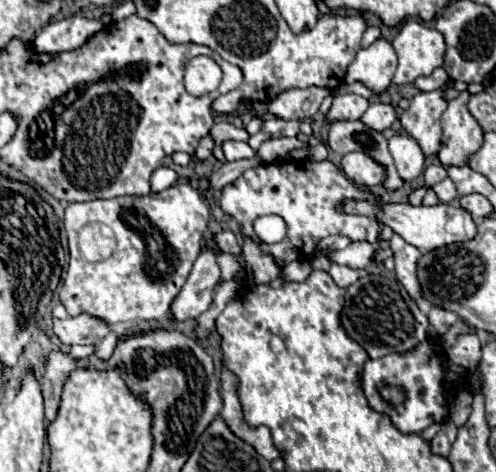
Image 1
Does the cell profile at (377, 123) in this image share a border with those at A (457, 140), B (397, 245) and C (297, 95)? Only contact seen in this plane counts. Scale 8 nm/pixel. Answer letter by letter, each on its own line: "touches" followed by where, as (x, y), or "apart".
A: apart
B: apart
C: apart

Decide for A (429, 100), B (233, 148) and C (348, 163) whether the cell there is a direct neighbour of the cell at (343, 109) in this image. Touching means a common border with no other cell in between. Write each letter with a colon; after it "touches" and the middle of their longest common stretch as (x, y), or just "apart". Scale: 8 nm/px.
A: apart
B: apart
C: apart

